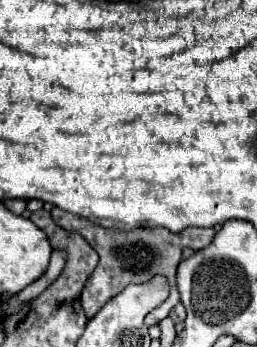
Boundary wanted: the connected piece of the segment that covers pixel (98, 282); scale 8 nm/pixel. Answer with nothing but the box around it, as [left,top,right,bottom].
[51,207,215,325]

